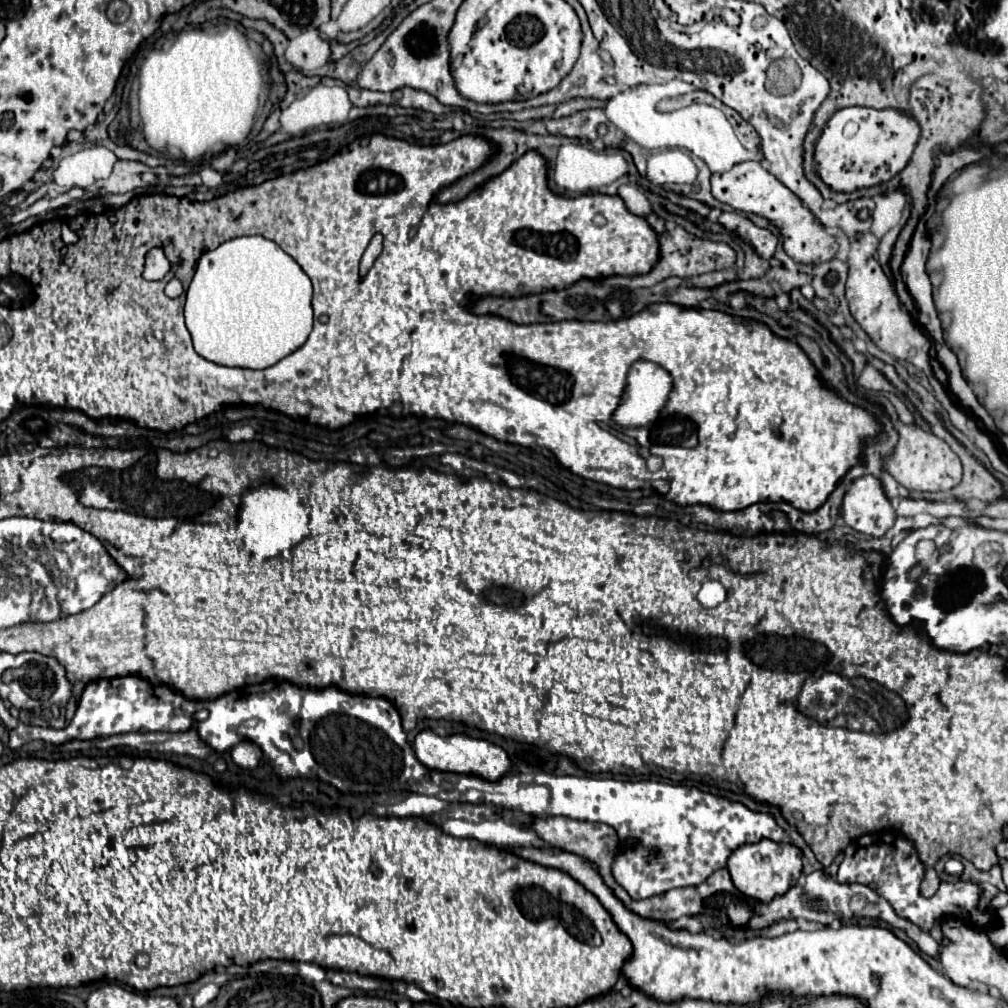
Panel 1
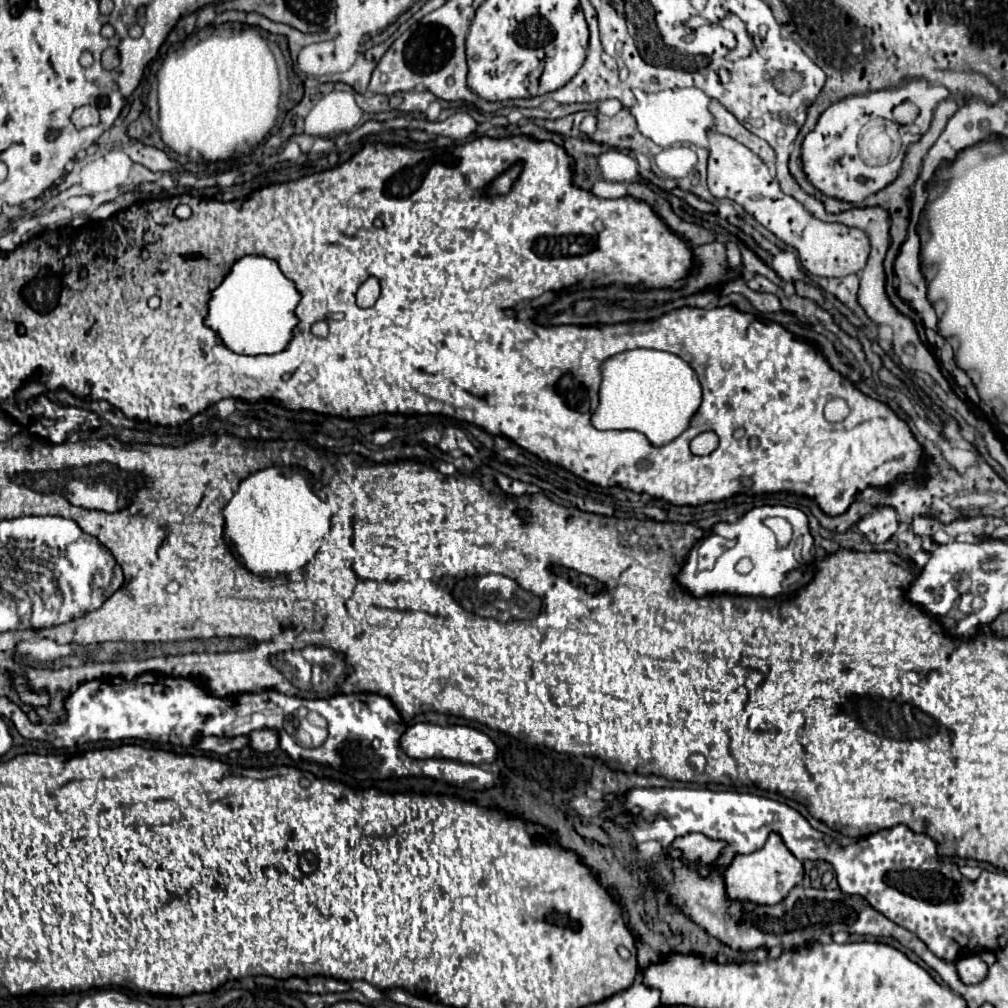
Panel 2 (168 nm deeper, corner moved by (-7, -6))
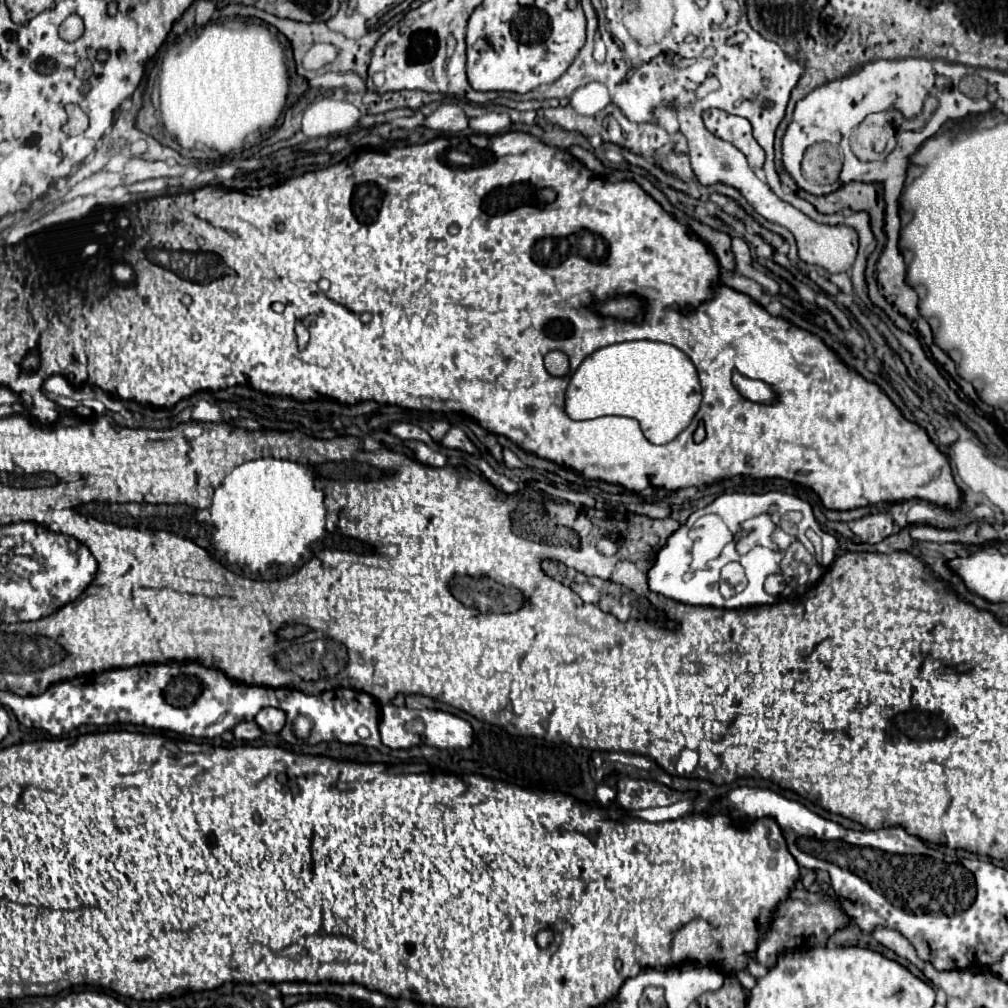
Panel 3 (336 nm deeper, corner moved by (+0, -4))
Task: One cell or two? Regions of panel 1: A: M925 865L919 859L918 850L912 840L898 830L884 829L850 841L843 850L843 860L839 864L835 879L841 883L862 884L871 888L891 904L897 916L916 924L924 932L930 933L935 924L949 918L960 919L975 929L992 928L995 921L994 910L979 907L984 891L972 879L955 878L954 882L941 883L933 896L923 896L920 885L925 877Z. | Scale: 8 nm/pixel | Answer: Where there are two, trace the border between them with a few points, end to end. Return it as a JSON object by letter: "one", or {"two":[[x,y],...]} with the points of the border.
{"A":"one"}

